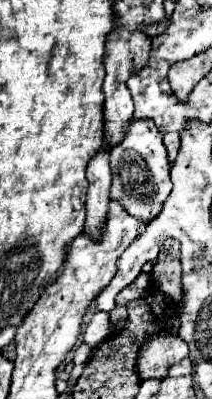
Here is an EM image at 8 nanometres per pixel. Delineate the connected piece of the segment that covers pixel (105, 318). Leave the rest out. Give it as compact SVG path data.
M95 313L93 319L91 319L91 323L85 327L83 341L95 349L95 347L99 347L105 339L109 339L109 335L111 335L109 313Z

